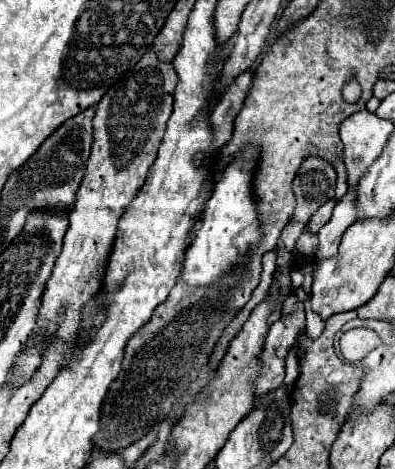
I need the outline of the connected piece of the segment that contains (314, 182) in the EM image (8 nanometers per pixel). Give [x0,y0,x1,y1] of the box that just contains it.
[277,157,335,297]

